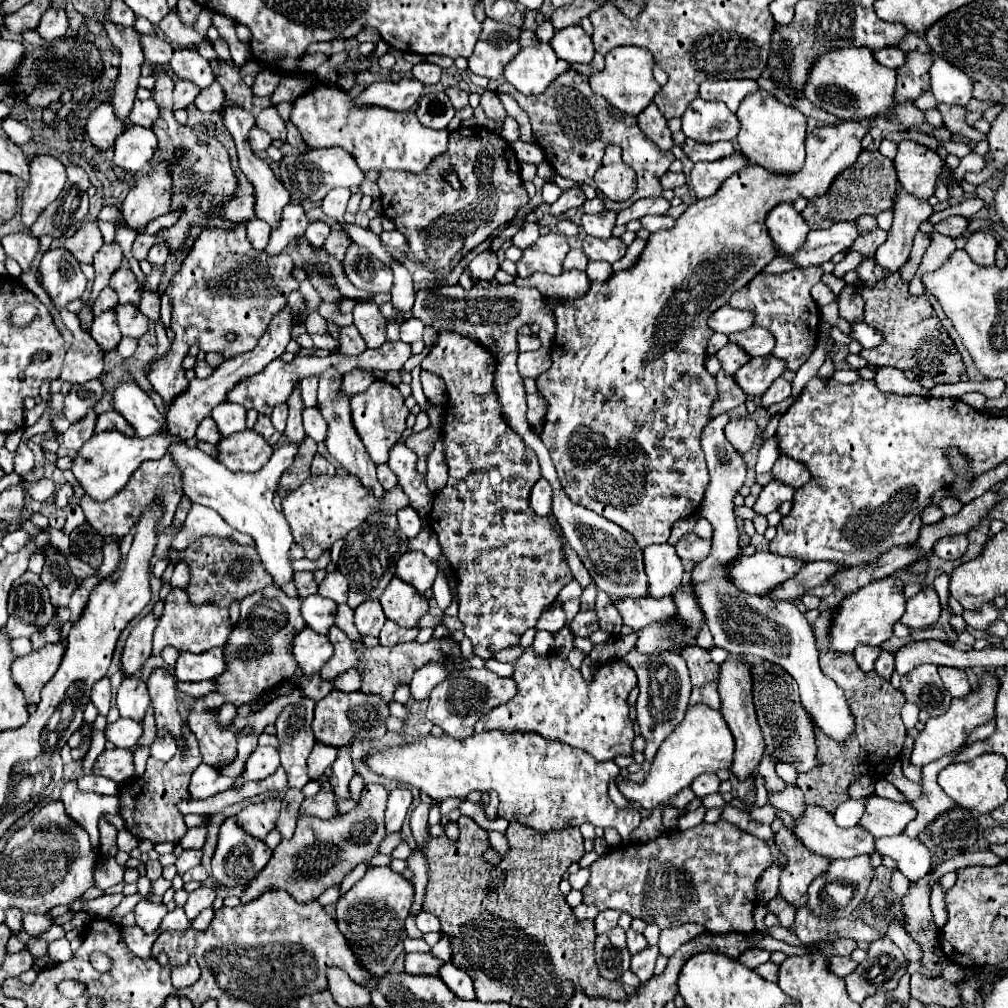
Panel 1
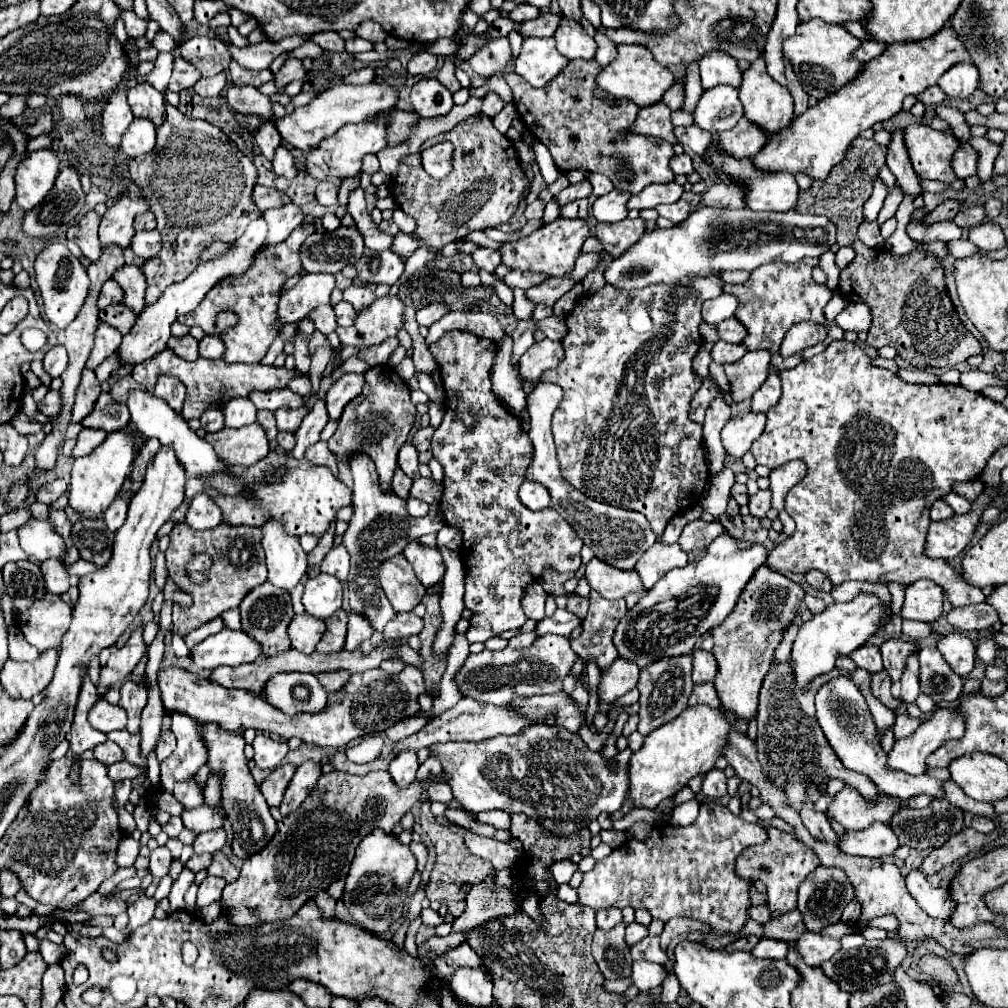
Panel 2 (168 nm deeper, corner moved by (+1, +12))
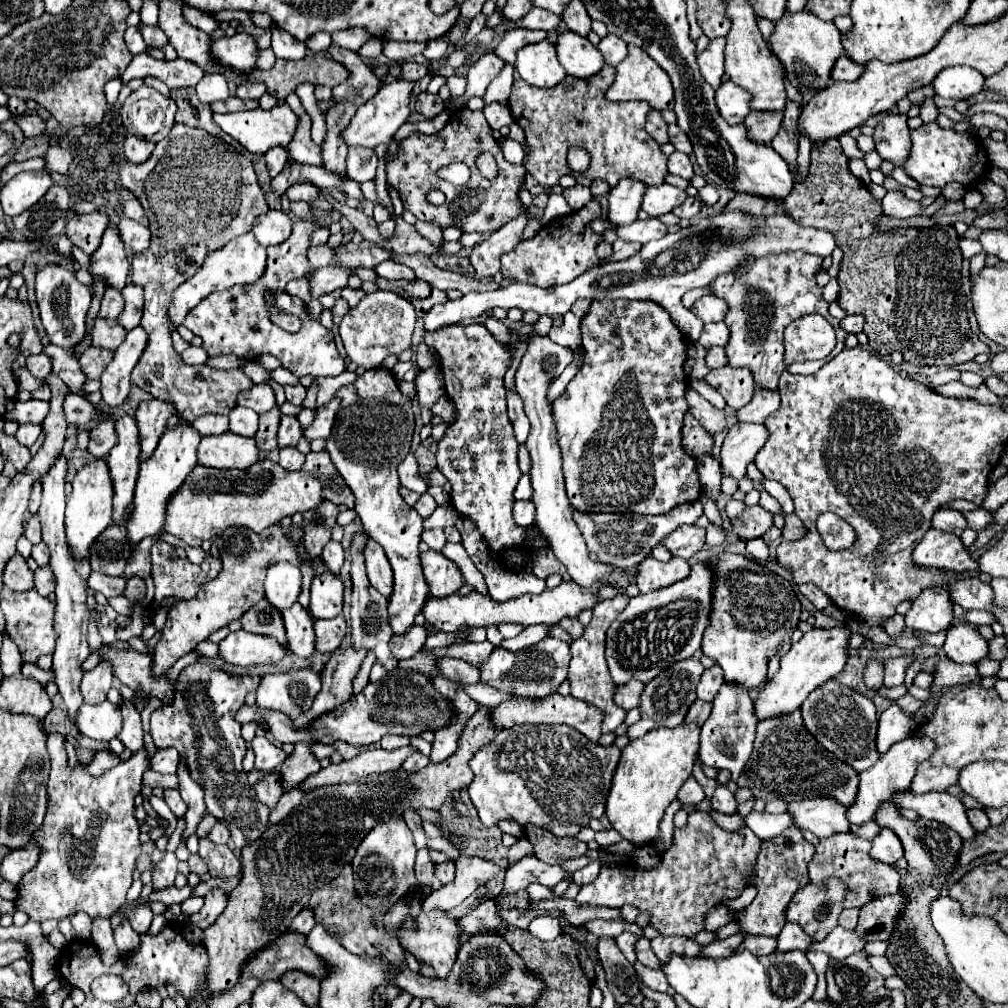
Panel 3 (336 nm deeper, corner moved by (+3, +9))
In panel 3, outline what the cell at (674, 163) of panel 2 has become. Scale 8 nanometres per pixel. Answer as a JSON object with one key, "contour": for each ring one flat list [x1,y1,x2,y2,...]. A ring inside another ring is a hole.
{"contour":[[674,151,670,157,668,157,668,171,672,175,678,175,682,179,692,179,694,175,694,169,692,169,692,161,688,155,680,153,680,151]]}

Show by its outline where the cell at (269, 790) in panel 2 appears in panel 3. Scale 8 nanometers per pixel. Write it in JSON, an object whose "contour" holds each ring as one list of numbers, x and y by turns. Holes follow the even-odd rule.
{"contour":[[296,743,294,753,282,763,280,775,284,775,284,787,296,787,296,783,302,783,310,773,316,773,320,769,318,759,310,753,312,743]]}

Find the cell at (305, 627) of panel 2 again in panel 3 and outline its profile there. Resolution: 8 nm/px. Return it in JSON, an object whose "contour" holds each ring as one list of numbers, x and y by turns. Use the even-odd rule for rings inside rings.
{"contour":[[294,603,290,609,282,611,286,633,288,633,288,645,290,651,298,657,310,657,314,653,314,619,308,615,308,611]]}

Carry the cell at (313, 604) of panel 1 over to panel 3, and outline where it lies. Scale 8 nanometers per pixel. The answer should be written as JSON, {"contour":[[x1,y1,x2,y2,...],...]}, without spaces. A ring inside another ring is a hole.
{"contour":[[332,573,316,575,310,593,310,607,308,607,310,615,314,619,332,619,340,615,342,593,344,593,344,585,338,579,338,575]]}

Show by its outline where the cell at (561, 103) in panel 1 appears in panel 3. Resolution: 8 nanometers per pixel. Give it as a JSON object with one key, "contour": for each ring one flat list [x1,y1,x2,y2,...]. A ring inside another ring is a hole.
{"contour":[[604,65,592,79,572,79,572,75,568,75,550,89,522,85,522,79,514,81,508,107,514,121,524,129,530,147,530,155,524,163,526,171,542,187,554,187,562,175,574,175,566,163,570,147,582,147,590,153,590,167,584,173,576,173,576,179,604,179,610,187,616,187,620,179,640,179,648,187,664,183,668,175,668,157,644,129,650,105,644,101,608,101,604,93,612,85,614,75,614,67]]}

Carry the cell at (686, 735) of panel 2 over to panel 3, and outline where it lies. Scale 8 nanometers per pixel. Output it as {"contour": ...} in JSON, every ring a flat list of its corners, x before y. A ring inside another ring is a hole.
{"contour":[[682,723,672,729,652,729,630,741,622,751,606,801,606,815,624,839,642,845,658,837,658,823,662,821,666,807,676,799,682,783,692,775,698,749,700,727,696,723]]}

